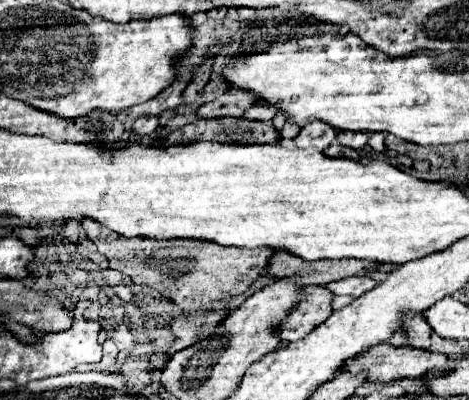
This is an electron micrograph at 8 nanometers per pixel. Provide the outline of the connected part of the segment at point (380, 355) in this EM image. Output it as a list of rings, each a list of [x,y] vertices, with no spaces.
[[[389,343],[383,345],[373,345],[371,349],[365,349],[365,353],[359,353],[359,357],[351,357],[351,361],[347,361],[347,365],[343,365],[343,371],[349,373],[363,373],[367,381],[371,383],[391,383],[397,379],[421,379],[425,377],[425,373],[437,373],[437,371],[445,371],[449,367],[449,359],[445,355],[437,355],[431,351],[423,351],[423,349],[413,349],[409,345],[403,347],[393,347]]]

